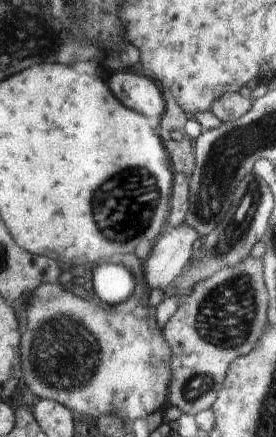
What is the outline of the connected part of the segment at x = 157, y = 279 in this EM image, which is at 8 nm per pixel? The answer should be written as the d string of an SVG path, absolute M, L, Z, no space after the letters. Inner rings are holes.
M185 222L179 228L159 236L147 254L149 262L145 268L145 278L148 286L169 291L191 261L198 241L199 233Z

